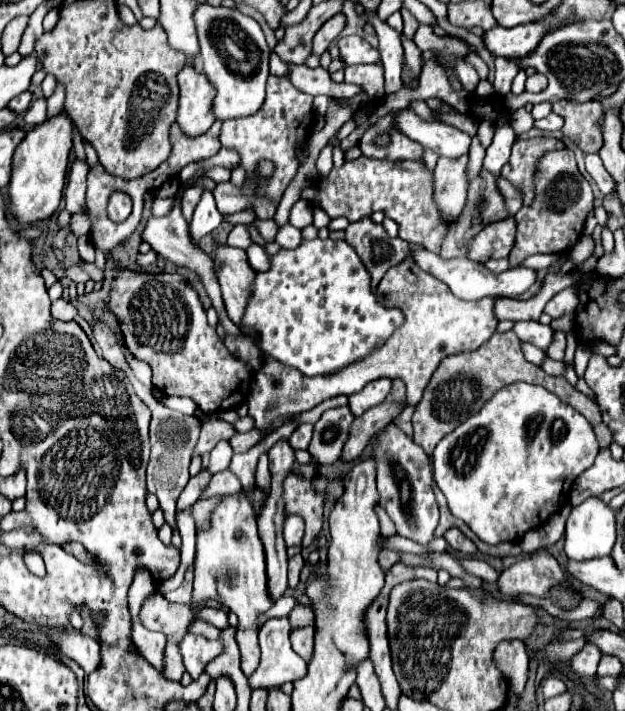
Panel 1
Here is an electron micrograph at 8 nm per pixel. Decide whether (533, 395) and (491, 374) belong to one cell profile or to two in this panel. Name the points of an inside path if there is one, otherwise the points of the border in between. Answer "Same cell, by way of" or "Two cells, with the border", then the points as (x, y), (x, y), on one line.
Two cells, with the border (492, 397), (498, 393), (498, 390), (501, 390), (504, 386), (514, 384), (514, 382), (525, 382), (543, 386), (548, 392), (553, 394)

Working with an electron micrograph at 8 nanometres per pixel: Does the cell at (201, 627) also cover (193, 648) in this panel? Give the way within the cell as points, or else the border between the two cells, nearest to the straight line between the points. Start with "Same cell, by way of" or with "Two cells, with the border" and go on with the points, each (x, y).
Two cells, with the border (188, 633), (196, 634), (197, 636), (203, 636), (203, 638), (207, 638), (207, 640), (219, 639)

